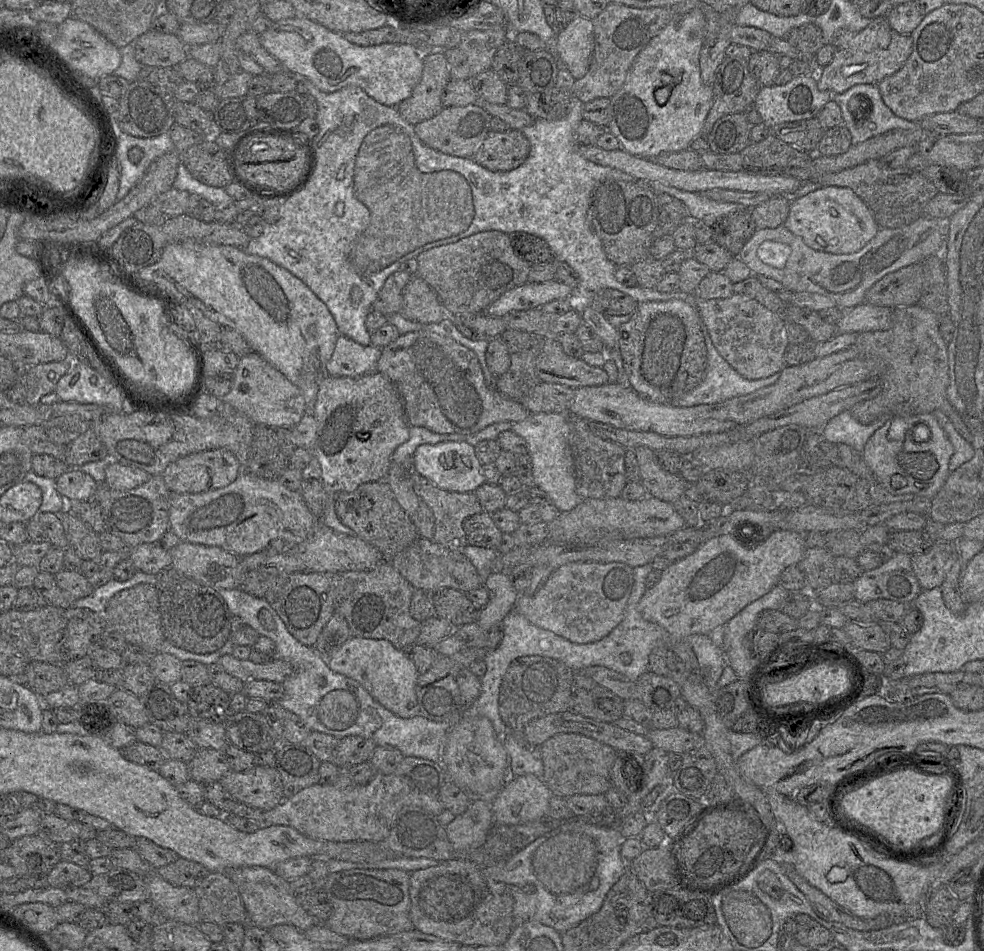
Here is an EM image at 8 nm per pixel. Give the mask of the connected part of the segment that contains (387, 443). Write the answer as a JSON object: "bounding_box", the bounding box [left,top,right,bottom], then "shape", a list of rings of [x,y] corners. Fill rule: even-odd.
{"bounding_box":[311,372,409,495],"shape":[[[378,372],[360,377],[327,377],[319,385],[311,412],[317,422],[316,441],[312,450],[321,467],[321,482],[328,495],[354,492],[368,482],[384,481],[393,452],[409,438],[403,401],[393,383]]]}

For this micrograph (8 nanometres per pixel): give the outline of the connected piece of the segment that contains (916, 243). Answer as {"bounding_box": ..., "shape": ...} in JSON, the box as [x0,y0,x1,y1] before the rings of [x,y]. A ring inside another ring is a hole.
{"bounding_box":[737,216,944,309],"shape":[[[923,216],[899,228],[880,228],[862,249],[851,254],[814,250],[784,225],[756,229],[737,257],[754,275],[772,278],[793,293],[819,293],[833,299],[836,307],[851,309],[865,301],[867,291],[881,278],[911,264],[921,263],[929,256],[942,255],[944,245],[939,221]]]}

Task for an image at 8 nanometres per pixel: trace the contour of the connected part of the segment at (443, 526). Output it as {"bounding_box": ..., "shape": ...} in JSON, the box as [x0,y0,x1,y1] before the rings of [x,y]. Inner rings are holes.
{"bounding_box":[411,472,484,552],"shape":[[[416,472],[411,475],[411,480],[414,492],[427,504],[434,515],[435,526],[432,541],[450,550],[463,552],[464,548],[468,545],[464,531],[465,521],[473,515],[484,511],[475,493],[449,492],[440,489]]]}

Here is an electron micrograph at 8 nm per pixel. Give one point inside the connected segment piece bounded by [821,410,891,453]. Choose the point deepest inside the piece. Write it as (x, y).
(843, 428)

